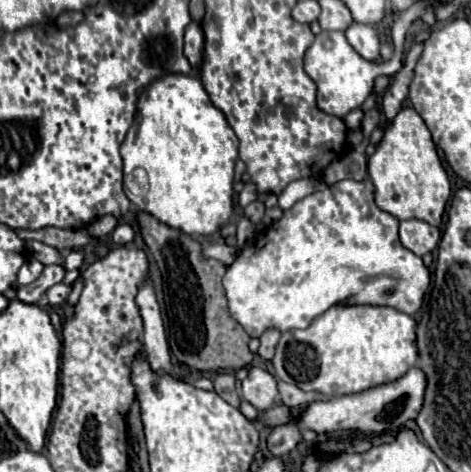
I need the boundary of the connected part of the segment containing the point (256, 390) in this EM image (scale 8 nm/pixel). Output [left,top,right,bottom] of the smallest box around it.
[241,367,279,411]

